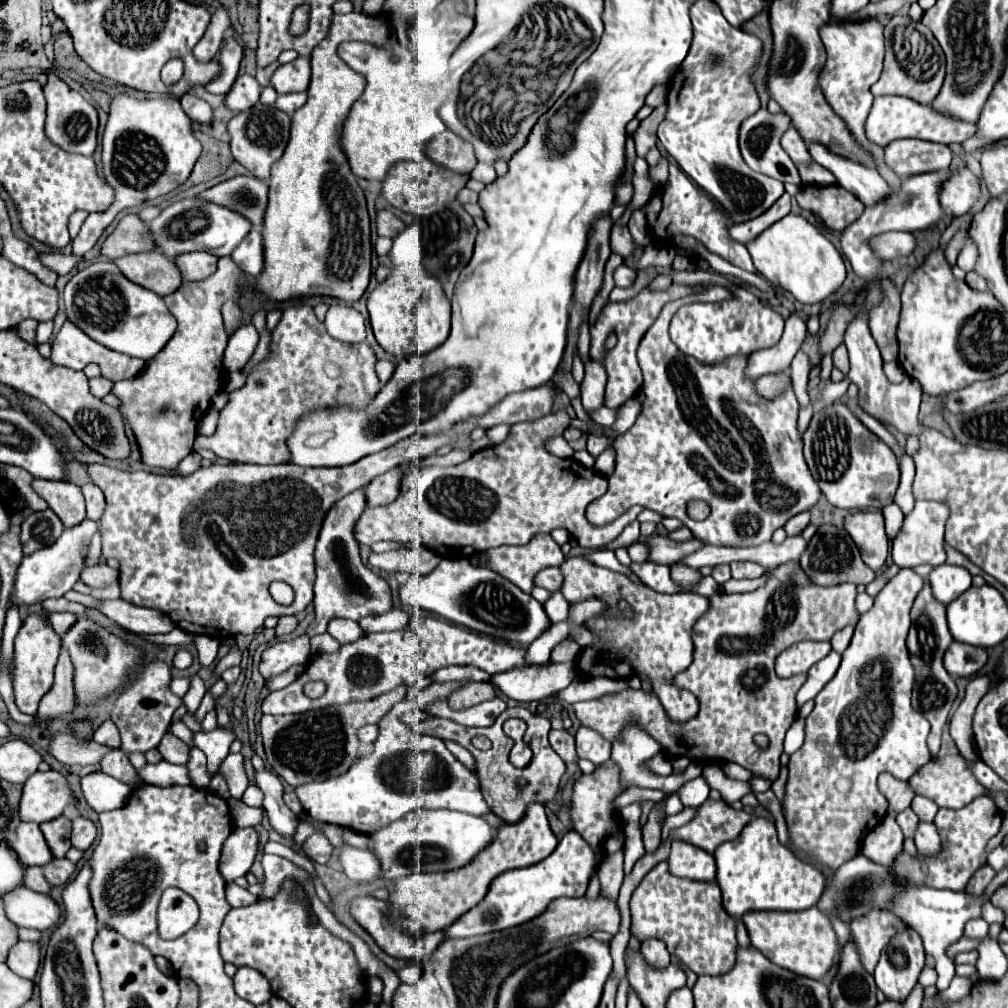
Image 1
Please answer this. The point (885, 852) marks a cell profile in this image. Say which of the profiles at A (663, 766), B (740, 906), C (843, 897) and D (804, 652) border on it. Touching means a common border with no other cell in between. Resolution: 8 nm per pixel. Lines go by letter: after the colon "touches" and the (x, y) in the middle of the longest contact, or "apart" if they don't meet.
A: apart
B: apart
C: touches (871, 860)
D: apart

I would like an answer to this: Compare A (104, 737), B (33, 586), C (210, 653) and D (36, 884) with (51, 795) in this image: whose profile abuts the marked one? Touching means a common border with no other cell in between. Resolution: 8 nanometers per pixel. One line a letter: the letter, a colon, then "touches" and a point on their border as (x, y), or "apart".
A: apart
B: apart
C: apart
D: apart

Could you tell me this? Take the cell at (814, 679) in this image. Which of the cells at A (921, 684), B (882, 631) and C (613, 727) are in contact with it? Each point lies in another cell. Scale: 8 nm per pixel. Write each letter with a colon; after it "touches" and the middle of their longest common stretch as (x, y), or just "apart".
A: apart
B: touches (831, 678)
C: touches (799, 689)

